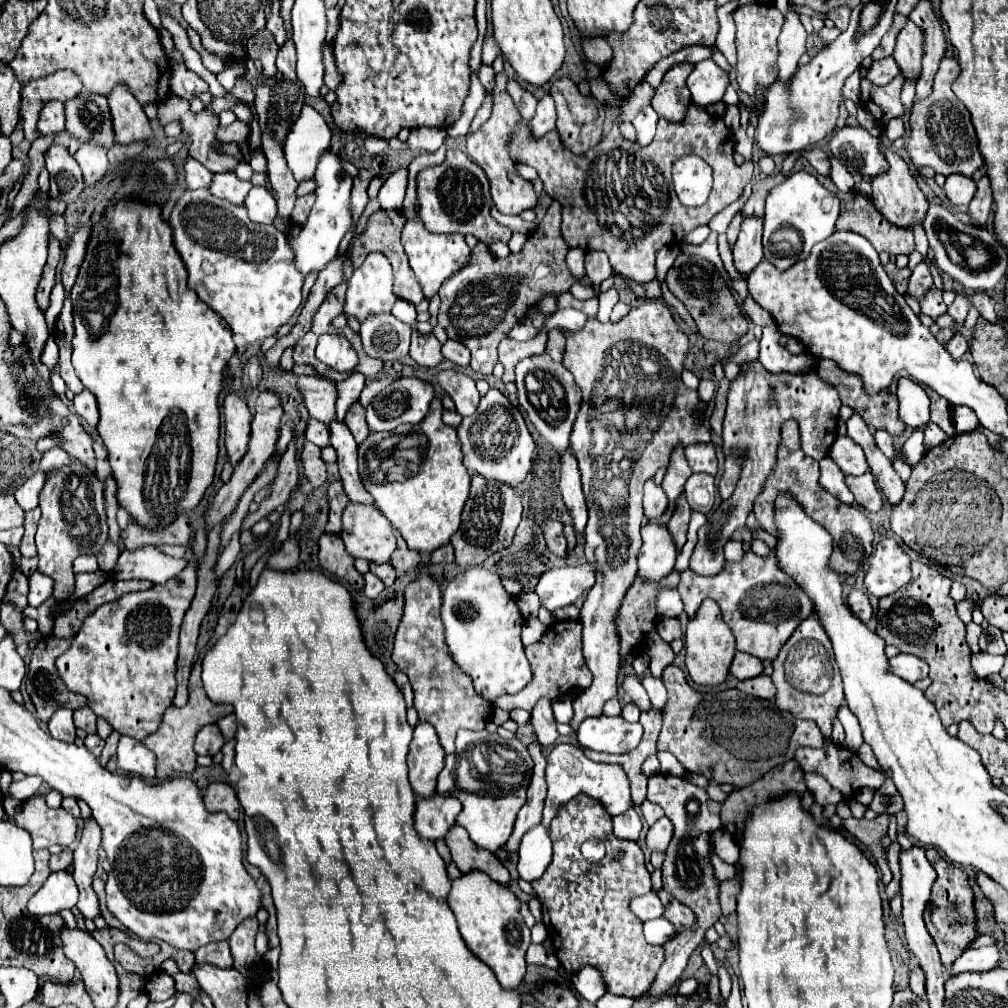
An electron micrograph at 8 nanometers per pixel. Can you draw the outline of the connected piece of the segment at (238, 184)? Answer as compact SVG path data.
M225 172L225 174L213 174L209 192L217 198L229 200L233 204L243 204L247 192L251 190L251 182L239 180L233 172Z

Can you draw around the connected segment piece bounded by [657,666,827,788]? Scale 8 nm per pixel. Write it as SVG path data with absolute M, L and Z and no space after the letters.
M667 666L661 680L665 682L669 700L663 706L662 729L657 751L669 751L687 772L703 774L709 782L731 784L735 788L749 786L769 768L793 758L801 746L827 746L819 726L811 720L797 720L791 712L779 710L769 700L757 700L741 690L697 692L693 690L681 668Z

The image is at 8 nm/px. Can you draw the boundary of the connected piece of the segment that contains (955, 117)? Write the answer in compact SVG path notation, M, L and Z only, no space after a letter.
M943 58L935 74L931 96L927 96L923 102L915 102L911 108L911 118L909 118L911 136L907 142L907 152L915 168L931 166L937 174L943 176L949 174L971 176L975 170L979 170L985 164L979 152L979 142L969 112L951 90L951 84L957 80L959 74L961 74L959 62L955 58Z

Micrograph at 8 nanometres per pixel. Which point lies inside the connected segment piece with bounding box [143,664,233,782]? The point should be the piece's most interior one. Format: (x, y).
(173, 743)

